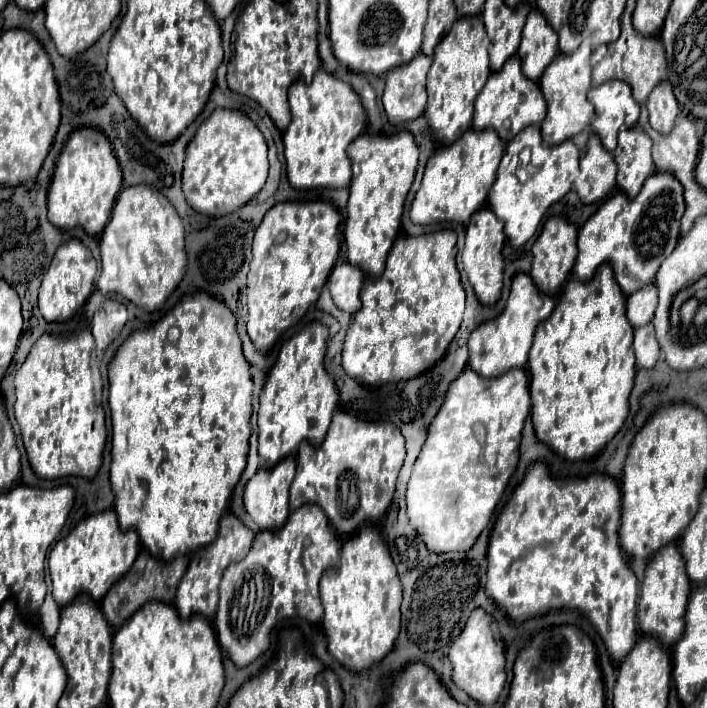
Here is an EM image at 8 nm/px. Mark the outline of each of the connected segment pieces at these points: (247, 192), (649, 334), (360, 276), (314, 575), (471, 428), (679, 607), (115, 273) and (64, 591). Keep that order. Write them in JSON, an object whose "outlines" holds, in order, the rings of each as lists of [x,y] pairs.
{"outlines":[[[[217,108],[185,150],[183,192],[189,206],[205,216],[225,216],[255,198],[267,180],[267,144],[255,122],[239,110]]],[[[653,324],[635,328],[635,358],[637,358],[637,368],[653,368],[659,356],[659,342],[655,338]]],[[[337,262],[327,280],[333,302],[349,314],[357,312],[361,306],[359,290],[363,280],[365,280],[365,274],[357,270],[357,266],[351,266],[349,262]]],[[[305,504],[293,510],[285,526],[277,530],[257,532],[249,554],[241,562],[233,562],[233,566],[225,570],[221,586],[219,586],[215,630],[217,630],[219,646],[231,656],[235,666],[243,668],[251,664],[257,656],[261,656],[269,648],[269,632],[279,620],[291,618],[291,616],[301,616],[301,618],[307,618],[309,622],[321,620],[323,606],[321,606],[321,596],[319,596],[319,578],[327,568],[333,568],[339,564],[339,548],[341,548],[341,542],[335,530],[329,526],[325,512],[313,504]]],[[[465,368],[463,374],[449,386],[449,394],[429,426],[427,442],[407,484],[409,522],[423,536],[431,552],[465,552],[475,544],[505,490],[507,480],[515,472],[521,428],[529,410],[529,378],[521,368],[509,370],[499,378],[483,378],[471,368]]],[[[671,542],[669,546],[663,546],[657,552],[657,558],[653,558],[653,562],[649,562],[645,568],[645,578],[641,582],[641,592],[637,602],[639,608],[637,618],[641,632],[655,634],[661,642],[665,642],[667,648],[671,648],[683,632],[683,616],[689,592],[691,592],[691,582],[689,576],[685,574],[685,560],[681,558],[677,544]]],[[[137,184],[137,186],[127,186],[121,190],[111,220],[105,226],[103,234],[101,234],[101,276],[97,282],[97,288],[103,294],[109,292],[117,292],[121,296],[125,296],[127,300],[131,300],[135,306],[143,308],[143,310],[159,310],[167,296],[175,290],[175,286],[181,282],[183,274],[185,274],[185,246],[183,246],[183,238],[185,238],[185,230],[183,230],[183,220],[179,218],[179,214],[175,212],[173,204],[155,188],[147,186],[147,184]]],[[[105,510],[81,520],[63,540],[55,544],[49,556],[53,580],[53,598],[59,606],[69,604],[77,594],[89,594],[99,602],[113,582],[117,582],[135,562],[139,536],[135,530],[121,530],[113,510]]]]}

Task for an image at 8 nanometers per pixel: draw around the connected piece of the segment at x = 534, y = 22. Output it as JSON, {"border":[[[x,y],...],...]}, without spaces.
{"border":[[[533,8],[527,16],[527,24],[523,28],[521,44],[517,50],[525,76],[537,82],[557,52],[557,32],[549,26],[547,18],[537,8]]]}

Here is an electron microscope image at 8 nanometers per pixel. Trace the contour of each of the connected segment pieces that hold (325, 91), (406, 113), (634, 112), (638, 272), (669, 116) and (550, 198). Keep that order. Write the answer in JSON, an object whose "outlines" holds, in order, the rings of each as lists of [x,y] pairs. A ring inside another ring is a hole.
{"outlines":[[[[319,68],[311,84],[305,84],[303,80],[295,80],[291,84],[289,106],[291,106],[291,124],[283,132],[289,184],[293,188],[347,188],[351,182],[351,162],[347,158],[347,146],[365,130],[365,122],[367,122],[357,92],[347,82]]],[[[425,54],[387,72],[383,108],[391,124],[401,124],[421,116],[427,104],[427,72],[429,62]]],[[[607,80],[597,88],[591,88],[589,102],[595,108],[591,130],[599,134],[607,152],[617,146],[619,128],[633,128],[639,118],[639,104],[633,98],[627,82]]],[[[655,172],[645,180],[645,186],[633,200],[625,200],[619,192],[609,198],[579,230],[579,254],[573,274],[581,282],[593,278],[597,266],[611,264],[615,280],[625,294],[653,282],[661,262],[675,250],[679,240],[679,220],[683,216],[683,186],[669,172]]],[[[661,82],[661,86],[653,88],[653,94],[647,100],[649,108],[649,122],[657,132],[669,132],[675,124],[675,118],[679,114],[679,104],[673,96],[673,90],[669,82]]],[[[529,126],[525,128],[521,134],[517,134],[517,138],[509,140],[507,142],[507,148],[505,148],[505,154],[501,158],[501,164],[499,164],[499,170],[497,170],[497,180],[489,192],[489,208],[497,214],[497,218],[501,218],[501,222],[505,224],[505,236],[509,238],[509,242],[513,246],[523,246],[537,230],[543,214],[547,212],[547,208],[561,200],[573,186],[575,178],[577,178],[577,170],[579,170],[579,150],[577,146],[567,140],[563,144],[559,144],[555,148],[555,164],[551,164],[547,172],[551,174],[545,174],[545,176],[531,176],[527,182],[519,182],[517,176],[515,176],[515,170],[517,170],[517,156],[523,148],[527,146],[541,146],[541,136],[539,136],[539,130],[535,126]]]]}

